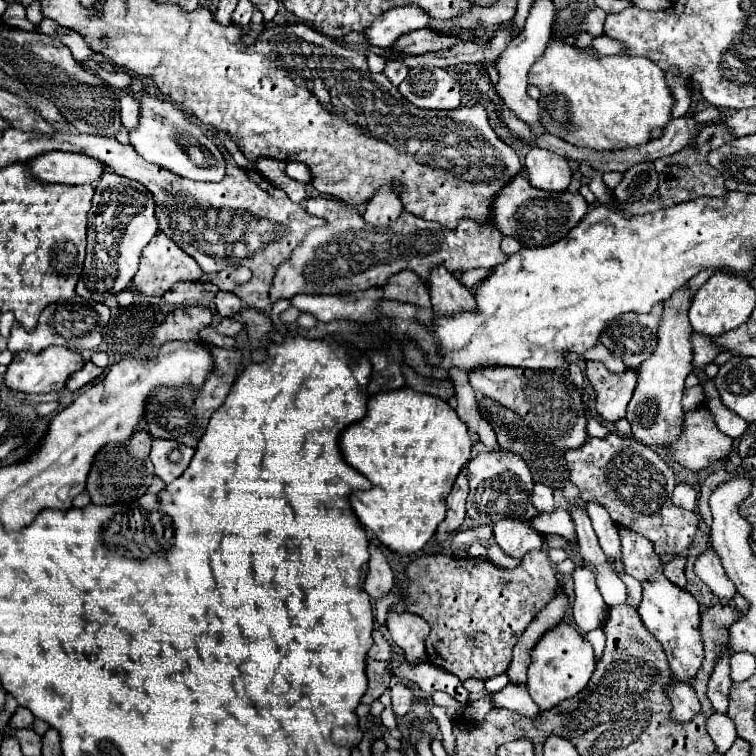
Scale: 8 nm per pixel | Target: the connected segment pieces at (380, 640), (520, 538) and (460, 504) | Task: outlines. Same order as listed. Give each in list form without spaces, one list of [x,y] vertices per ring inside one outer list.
[[[375,630],[373,636],[375,636],[375,644],[373,644],[371,650],[367,652],[367,656],[369,656],[369,658],[375,658],[375,660],[389,660],[389,658],[393,656],[393,652],[395,652],[393,644],[383,636],[381,630]]]
[[[521,520],[495,522],[493,538],[507,556],[517,560],[521,560],[531,550],[543,548],[543,536],[535,528],[531,528],[527,520],[525,522]]]
[[[463,468],[453,484],[451,494],[447,496],[447,518],[439,524],[437,528],[437,542],[443,542],[449,532],[455,532],[461,528],[465,520],[465,498],[469,492],[469,478],[467,478],[467,468]]]

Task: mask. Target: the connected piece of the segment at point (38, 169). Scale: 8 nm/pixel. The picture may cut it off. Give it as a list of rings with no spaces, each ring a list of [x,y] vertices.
[[[45,152],[25,162],[31,176],[51,184],[95,184],[105,168],[95,158],[73,152]]]

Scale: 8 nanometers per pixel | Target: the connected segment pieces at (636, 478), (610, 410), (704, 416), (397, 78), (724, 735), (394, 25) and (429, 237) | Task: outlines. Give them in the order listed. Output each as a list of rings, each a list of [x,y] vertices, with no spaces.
[[[607,434],[605,438],[587,438],[587,442],[583,446],[565,450],[565,460],[567,460],[571,480],[579,488],[581,498],[601,502],[617,526],[635,530],[637,534],[643,534],[645,538],[649,538],[655,544],[657,554],[661,554],[661,556],[687,550],[687,546],[691,544],[691,540],[697,532],[699,518],[695,512],[673,506],[671,494],[675,488],[675,476],[673,476],[671,468],[665,464],[665,460],[653,448],[649,448],[629,436]]]
[[[587,362],[585,372],[587,372],[587,380],[595,388],[597,412],[607,422],[615,422],[617,418],[623,418],[637,384],[637,372],[625,370],[621,374],[613,374],[601,362]]]
[[[707,404],[687,410],[685,414],[685,430],[679,442],[669,448],[671,456],[691,470],[701,470],[717,460],[727,458],[733,448],[733,438],[717,428]]]
[[[387,62],[385,70],[383,70],[383,74],[391,80],[393,86],[399,86],[405,80],[407,72],[409,72],[409,68],[405,64],[401,64],[401,62]]]
[[[711,714],[709,722],[707,722],[707,732],[713,738],[719,754],[725,754],[737,740],[735,726],[733,726],[731,718],[725,714]]]
[[[399,6],[381,14],[381,18],[377,18],[377,22],[373,22],[365,34],[371,44],[379,48],[391,48],[399,36],[425,28],[427,22],[429,16],[419,6]]]
[[[329,196],[309,198],[305,210],[311,216],[325,218],[327,226],[311,230],[301,246],[293,250],[291,258],[277,268],[271,302],[277,298],[293,298],[297,294],[361,292],[373,286],[383,286],[389,276],[405,268],[417,272],[421,280],[427,280],[429,270],[437,264],[443,264],[449,272],[465,272],[471,268],[493,268],[507,258],[499,248],[501,232],[491,226],[477,226],[469,220],[461,220],[457,230],[451,230],[439,222],[429,222],[403,212],[393,226],[377,228],[369,226],[357,208],[343,206]]]

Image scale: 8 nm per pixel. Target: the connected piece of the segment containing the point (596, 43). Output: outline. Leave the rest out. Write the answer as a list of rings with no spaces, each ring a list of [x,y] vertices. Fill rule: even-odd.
[[[599,36],[599,38],[593,38],[591,50],[599,56],[615,56],[621,52],[621,46],[617,46],[617,42],[613,42],[609,36]]]

